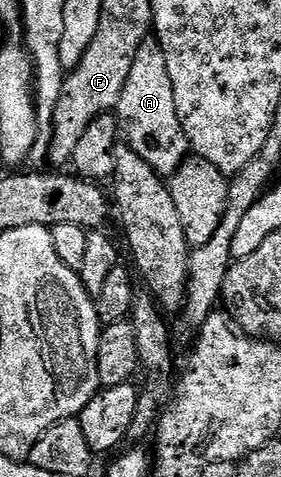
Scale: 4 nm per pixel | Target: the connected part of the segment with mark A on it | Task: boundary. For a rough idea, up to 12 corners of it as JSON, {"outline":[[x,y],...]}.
{"outline":[[159,39],[138,46],[118,115],[171,178],[190,145]]}

